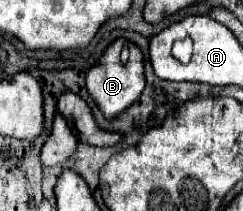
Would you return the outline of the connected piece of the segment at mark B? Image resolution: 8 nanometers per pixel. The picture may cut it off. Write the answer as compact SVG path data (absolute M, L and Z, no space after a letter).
M118 38L112 46L108 46L100 58L98 64L94 64L88 72L86 72L86 90L92 96L92 100L98 104L98 108L102 110L102 114L106 118L114 118L120 112L124 112L128 106L132 106L134 100L138 100L140 92L146 86L144 80L144 60L142 60L142 52L136 44L128 44L130 46L130 60L128 64L120 62L120 48L122 48L122 38Z

